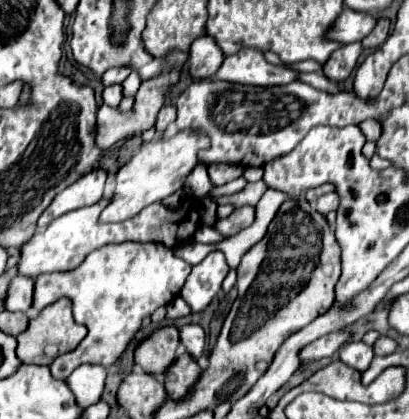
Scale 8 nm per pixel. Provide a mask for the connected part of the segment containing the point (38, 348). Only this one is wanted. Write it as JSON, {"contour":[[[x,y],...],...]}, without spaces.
{"contour":[[[63,297],[57,299],[55,303],[47,305],[37,317],[33,317],[29,321],[29,327],[25,329],[25,333],[21,333],[17,337],[19,347],[17,347],[17,355],[23,363],[33,363],[33,365],[51,365],[53,359],[57,359],[63,353],[69,353],[75,349],[75,345],[79,345],[79,341],[87,335],[87,329],[83,325],[77,325],[73,321],[71,315],[71,299]]]}

